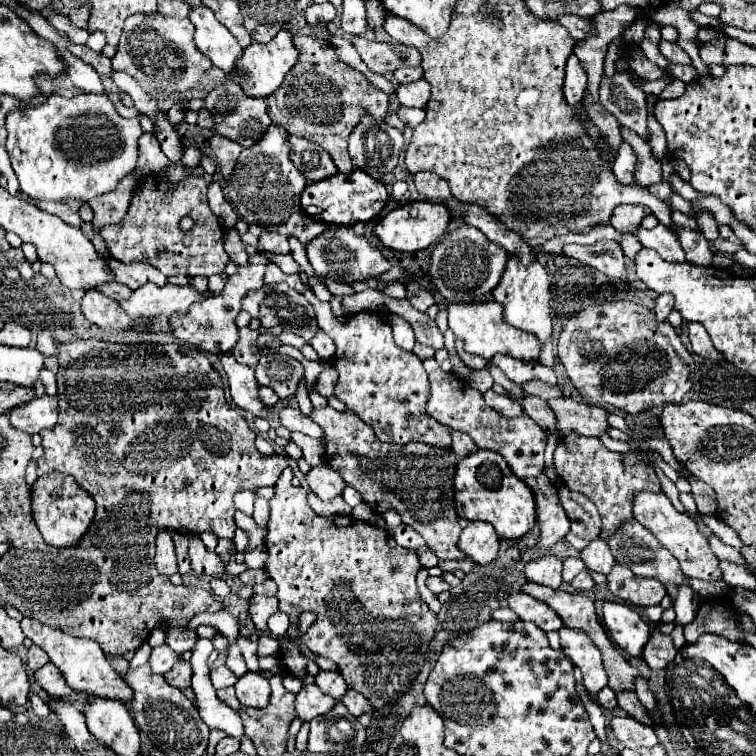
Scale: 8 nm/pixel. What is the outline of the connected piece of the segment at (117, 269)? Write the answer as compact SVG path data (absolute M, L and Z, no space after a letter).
M99 235L93 239L93 245L95 245L95 249L97 249L101 255L105 255L105 265L109 265L109 273L113 273L113 279L115 279L117 283L123 283L123 285L127 285L129 289L137 289L137 287L145 285L147 281L157 283L157 285L165 285L165 283L167 283L167 277L161 275L157 269L153 269L153 267L147 265L147 263L125 265L125 263L121 263L121 261L113 259L111 253L107 251L105 241L103 241Z

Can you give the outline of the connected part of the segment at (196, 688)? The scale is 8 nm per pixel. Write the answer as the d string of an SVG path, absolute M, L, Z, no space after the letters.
M199 639L197 645L191 651L191 665L193 665L193 677L191 677L191 691L195 693L195 705L199 709L201 719L209 725L209 729L219 729L229 737L243 739L243 723L241 717L233 709L229 709L225 703L221 703L215 695L215 687L209 679L209 665L207 657L213 651L211 639Z

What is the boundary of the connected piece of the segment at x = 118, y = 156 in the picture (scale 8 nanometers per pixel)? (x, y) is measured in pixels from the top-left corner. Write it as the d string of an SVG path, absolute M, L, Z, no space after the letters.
M95 93L71 99L51 95L39 107L9 113L5 127L9 133L5 147L23 193L45 201L81 199L85 203L113 191L117 181L135 169L137 139L143 133L135 117L121 117L109 97Z

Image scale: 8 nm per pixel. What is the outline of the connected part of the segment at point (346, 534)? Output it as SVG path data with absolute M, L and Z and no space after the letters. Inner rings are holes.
M287 467L277 479L275 495L269 501L271 517L265 537L265 549L269 555L265 571L279 587L279 611L291 617L287 637L291 641L299 641L315 655L331 659L339 667L349 689L369 697L373 711L383 709L385 705L399 701L411 689L411 683L425 661L425 651L421 649L429 649L437 627L437 615L429 605L425 605L425 601L421 601L415 585L415 575L421 569L421 563L415 553L397 545L393 535L381 527L349 515L317 515L309 505L305 505L305 489L293 487L291 477L293 471ZM303 611L315 613L317 621L301 635L299 615Z

